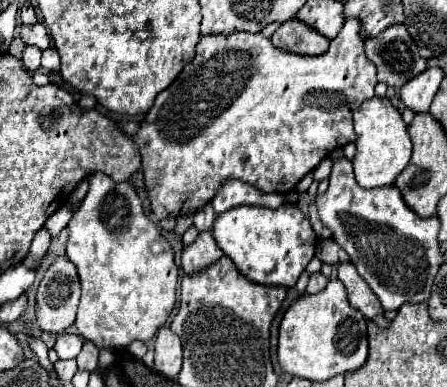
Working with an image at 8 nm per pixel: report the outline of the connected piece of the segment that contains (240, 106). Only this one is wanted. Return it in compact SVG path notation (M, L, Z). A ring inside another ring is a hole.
M347 19L339 35L331 41L329 51L317 57L281 53L263 33L239 31L227 37L203 37L195 59L157 95L155 105L131 137L143 159L143 181L151 211L155 207L153 215L161 221L161 217L195 213L211 203L219 183L227 179L255 185L261 193L287 195L327 153L355 141L353 111L375 95L373 89L377 85L375 65L365 57L359 31L361 23Z

